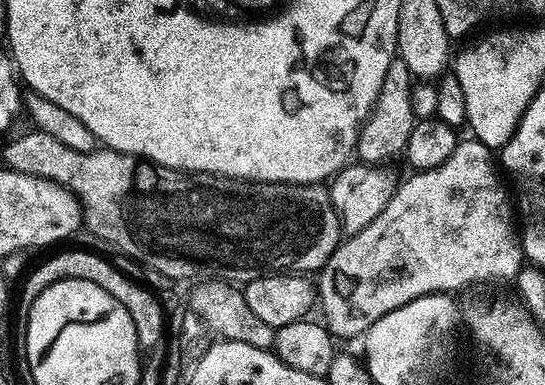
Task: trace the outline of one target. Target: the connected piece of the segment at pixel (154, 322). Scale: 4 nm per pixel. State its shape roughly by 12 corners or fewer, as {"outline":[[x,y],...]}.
{"outline":[[62,251],[25,276],[34,300],[62,279],[92,281],[128,309],[139,348],[166,331],[157,297],[94,251]]}

